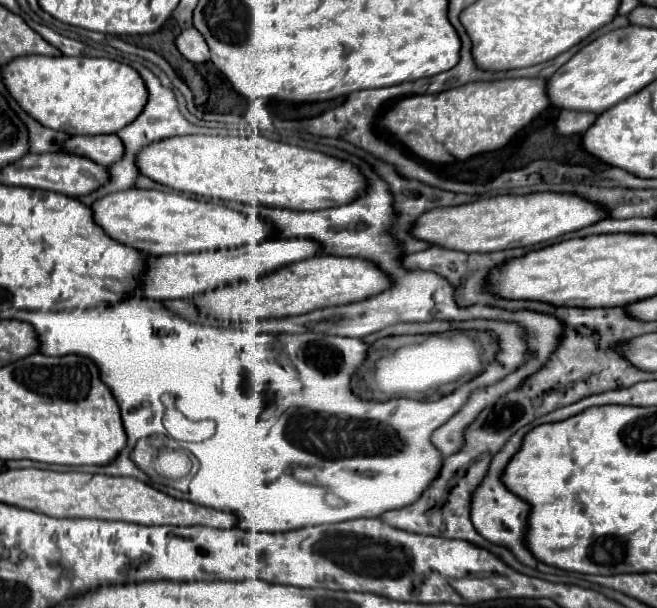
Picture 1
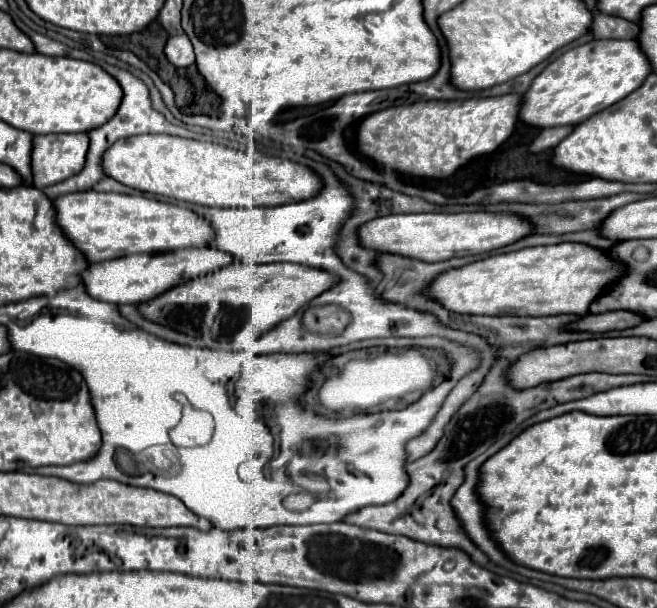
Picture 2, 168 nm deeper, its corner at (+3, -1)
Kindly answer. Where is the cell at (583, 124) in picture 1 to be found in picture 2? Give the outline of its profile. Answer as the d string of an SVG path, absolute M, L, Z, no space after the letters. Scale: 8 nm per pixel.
M552 127L552 129L544 129L528 147L530 153L540 153L546 149L556 147L568 133L572 131L572 127Z

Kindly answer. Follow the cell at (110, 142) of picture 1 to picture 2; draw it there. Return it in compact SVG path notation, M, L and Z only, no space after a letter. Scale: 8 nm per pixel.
M86 133L76 135L34 135L32 139L32 181L36 189L44 189L48 185L54 185L58 181L64 181L80 171L80 165L84 165L88 151L88 137Z

